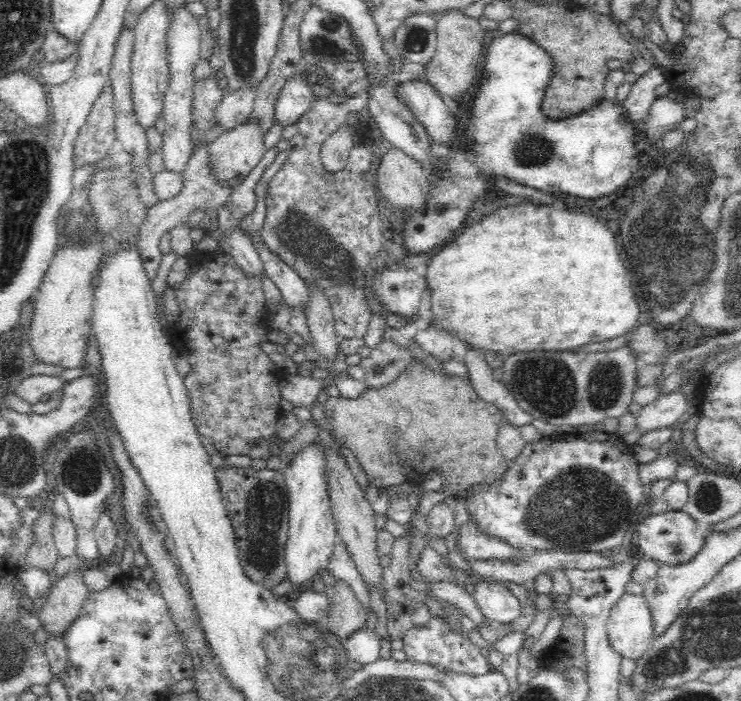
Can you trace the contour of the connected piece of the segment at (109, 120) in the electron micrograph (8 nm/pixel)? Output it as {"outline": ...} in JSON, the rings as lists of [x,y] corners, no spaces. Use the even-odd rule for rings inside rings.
{"outline":[[[107,84],[98,94],[76,137],[73,150],[73,163],[76,167],[102,160],[108,154],[116,139],[113,104],[113,87]]]}

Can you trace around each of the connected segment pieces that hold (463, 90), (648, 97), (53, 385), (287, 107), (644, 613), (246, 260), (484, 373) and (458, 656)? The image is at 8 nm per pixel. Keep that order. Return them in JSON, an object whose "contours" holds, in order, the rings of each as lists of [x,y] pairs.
{"contours":[[[[449,10],[436,15],[435,30],[438,33],[438,48],[428,64],[425,64],[425,80],[440,96],[449,96],[458,102],[464,95],[476,89],[476,70],[482,64],[484,32],[478,19],[465,16],[461,10]]],[[[660,66],[650,67],[647,72],[638,75],[631,85],[628,96],[621,102],[626,109],[628,120],[632,124],[646,118],[652,103],[657,99],[655,88],[669,80],[666,69]]],[[[35,374],[24,379],[22,384],[18,384],[14,393],[26,402],[35,404],[54,392],[61,391],[65,384],[66,381],[57,375]]],[[[306,72],[290,74],[275,102],[276,122],[284,127],[297,123],[298,118],[310,108],[314,99],[315,94],[306,79]]],[[[624,592],[610,608],[607,633],[611,647],[624,658],[637,660],[652,642],[653,616],[643,592]]],[[[239,228],[234,229],[229,235],[219,240],[218,248],[232,256],[236,264],[246,273],[261,278],[266,275],[265,268],[253,240],[244,235]]],[[[465,342],[464,345],[466,353],[462,362],[467,367],[467,376],[478,397],[497,407],[508,423],[518,428],[531,424],[534,417],[524,412],[518,405],[518,401],[514,399],[514,395],[506,389],[506,385],[492,375],[493,368],[484,358],[484,351],[472,348]]],[[[432,615],[424,626],[413,626],[410,630],[406,630],[402,639],[403,650],[407,654],[408,660],[415,660],[416,663],[428,663],[440,667],[440,669],[464,675],[477,676],[490,672],[488,657],[484,657],[474,643],[452,631],[452,628],[436,615]]]]}

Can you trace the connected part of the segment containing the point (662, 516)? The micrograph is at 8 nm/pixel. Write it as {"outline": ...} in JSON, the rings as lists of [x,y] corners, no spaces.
{"outline":[[[670,508],[659,514],[651,513],[638,523],[635,534],[635,549],[639,557],[648,556],[659,564],[682,564],[692,560],[704,546],[708,533],[704,525],[696,523],[683,510]]]}

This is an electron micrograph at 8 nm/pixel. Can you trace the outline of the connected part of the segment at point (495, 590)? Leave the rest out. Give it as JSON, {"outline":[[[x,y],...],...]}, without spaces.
{"outline":[[[486,581],[474,586],[471,595],[481,613],[489,620],[509,623],[520,616],[520,601],[502,583]]]}

